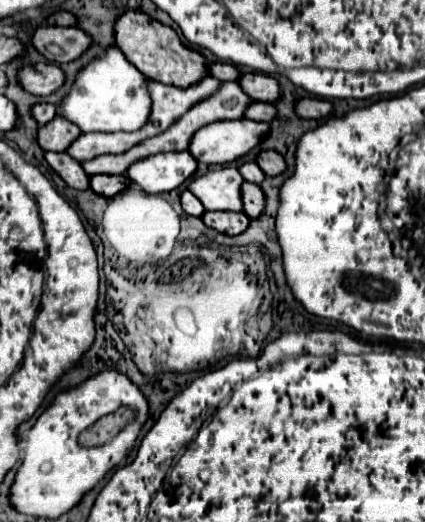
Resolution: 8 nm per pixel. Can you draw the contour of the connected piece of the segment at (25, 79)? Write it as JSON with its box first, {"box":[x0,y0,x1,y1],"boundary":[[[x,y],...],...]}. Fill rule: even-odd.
{"box":[20,64,66,96],"boundary":[[[36,64],[26,66],[20,72],[20,82],[30,94],[48,96],[54,94],[66,82],[66,74],[56,64]]]}

